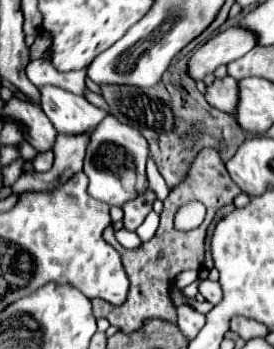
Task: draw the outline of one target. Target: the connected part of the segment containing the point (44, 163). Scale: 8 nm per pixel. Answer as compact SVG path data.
M39 153L39 155L33 159L33 167L35 167L35 171L39 171L39 173L49 171L51 165L53 165L53 153Z

